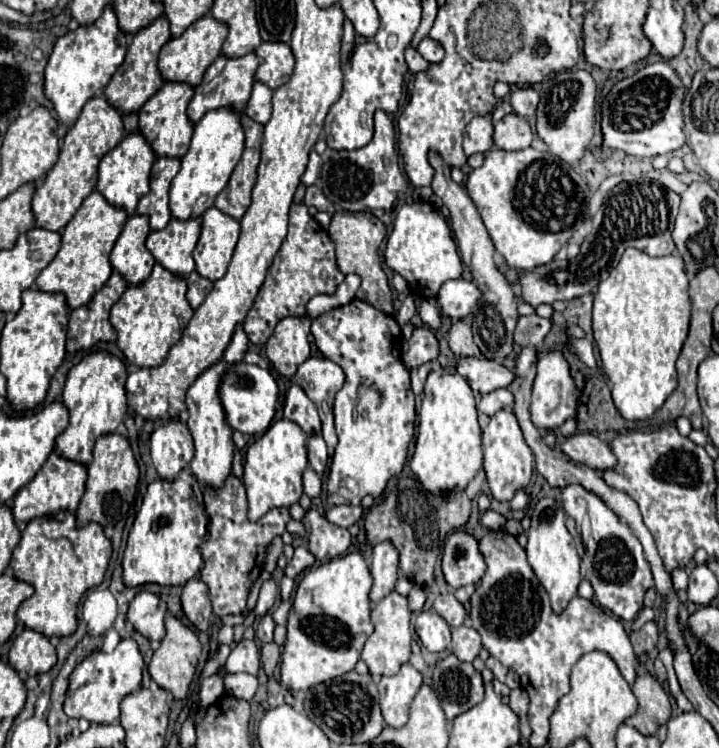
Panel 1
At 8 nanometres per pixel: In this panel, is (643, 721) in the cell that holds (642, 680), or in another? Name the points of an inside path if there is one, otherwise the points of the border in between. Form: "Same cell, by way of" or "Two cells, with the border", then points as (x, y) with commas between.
Same cell, by way of (643, 701)

